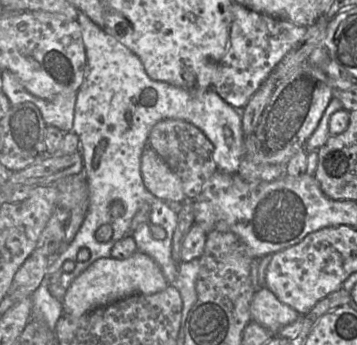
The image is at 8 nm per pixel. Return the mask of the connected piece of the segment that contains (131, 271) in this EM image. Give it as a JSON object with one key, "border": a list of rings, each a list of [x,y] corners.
{"border":[[[139,250],[126,259],[100,258],[91,263],[66,289],[62,301],[63,313],[66,316],[79,317],[134,294],[161,292],[167,286],[168,282],[159,265]]]}

